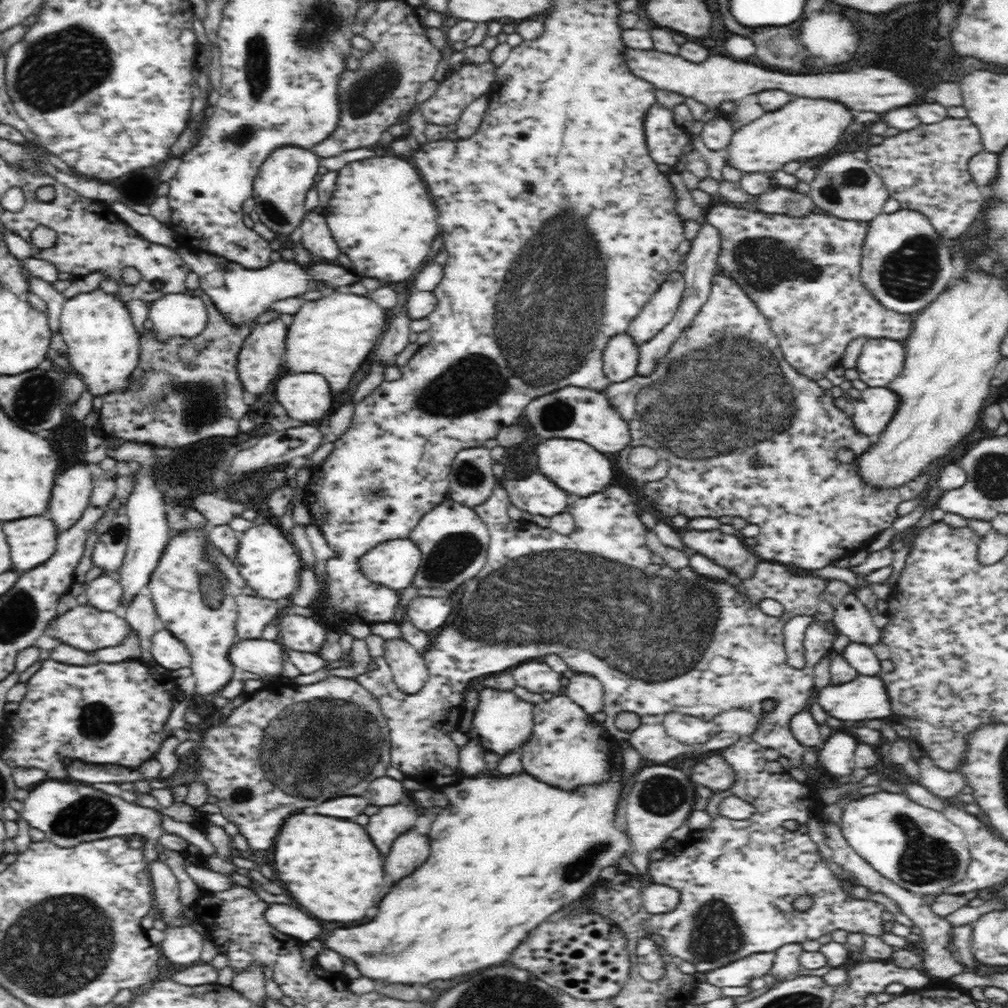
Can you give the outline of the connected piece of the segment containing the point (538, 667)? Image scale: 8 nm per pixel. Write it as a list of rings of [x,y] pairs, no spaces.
[[[526,662],[512,670],[516,684],[530,692],[556,692],[560,688],[560,674],[540,662]]]

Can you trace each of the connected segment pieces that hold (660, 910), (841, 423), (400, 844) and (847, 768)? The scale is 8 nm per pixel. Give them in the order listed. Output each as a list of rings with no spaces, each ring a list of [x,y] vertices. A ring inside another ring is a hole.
[[[651,883],[643,887],[641,906],[646,913],[661,915],[672,912],[680,902],[680,891],[671,886]]]
[[[716,274],[712,277],[710,284],[710,292],[704,306],[696,313],[694,320],[681,332],[678,336],[678,340],[672,344],[667,352],[667,356],[658,358],[652,372],[642,376],[641,374],[634,374],[626,380],[618,380],[616,382],[610,382],[608,386],[602,391],[610,401],[610,404],[616,409],[616,412],[620,413],[620,416],[629,424],[632,444],[631,448],[638,448],[638,446],[648,446],[656,450],[659,454],[660,460],[667,460],[671,462],[668,464],[670,469],[668,475],[657,482],[651,482],[648,485],[640,483],[640,488],[645,495],[650,496],[658,508],[658,512],[663,514],[664,517],[672,517],[674,514],[684,513],[686,516],[692,518],[720,518],[720,516],[736,516],[736,518],[742,518],[748,522],[748,524],[756,524],[760,526],[760,534],[756,537],[756,550],[752,550],[754,553],[758,553],[758,556],[764,561],[770,561],[773,563],[780,563],[789,569],[800,568],[800,570],[820,570],[820,568],[826,568],[830,564],[834,564],[836,560],[842,560],[842,558],[850,558],[858,552],[858,549],[867,550],[872,541],[884,530],[892,527],[895,520],[899,517],[898,508],[906,500],[916,498],[918,494],[926,490],[928,482],[932,474],[930,470],[923,470],[921,474],[918,474],[915,478],[912,478],[909,482],[896,487],[876,487],[872,485],[868,479],[864,479],[864,473],[860,468],[860,462],[862,458],[872,452],[872,448],[878,444],[876,436],[868,436],[863,432],[860,432],[855,425],[853,414],[848,415],[846,411],[838,408],[834,405],[835,396],[831,393],[831,389],[822,388],[817,385],[817,381],[812,380],[808,376],[800,374],[787,360],[784,353],[781,351],[780,343],[777,342],[777,336],[771,329],[770,323],[766,320],[762,313],[756,308],[748,295],[744,293],[740,285],[736,281],[724,276],[722,274]],[[696,410],[716,410],[716,416],[712,418],[704,418],[704,426],[702,424],[692,424],[694,418],[700,418],[700,416],[688,416],[688,414],[696,414]],[[840,448],[847,448],[854,454],[854,460],[844,464],[836,458],[838,450]],[[752,456],[760,456],[762,458],[761,467],[751,467],[750,460]]]
[[[406,832],[392,844],[390,852],[384,858],[384,870],[390,876],[392,884],[398,884],[426,862],[430,856],[428,844],[428,838],[420,836],[418,832]]]
[[[834,734],[830,740],[822,745],[822,752],[818,752],[817,760],[820,760],[820,766],[824,768],[826,776],[838,778],[839,781],[848,781],[852,770],[856,768],[854,762],[854,748],[858,740],[850,738],[848,734]]]

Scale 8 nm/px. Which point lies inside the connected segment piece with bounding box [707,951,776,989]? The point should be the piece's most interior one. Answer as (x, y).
(742, 972)

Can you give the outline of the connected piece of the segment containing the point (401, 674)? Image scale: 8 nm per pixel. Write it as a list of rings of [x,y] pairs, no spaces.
[[[403,638],[390,639],[385,644],[385,651],[396,687],[408,696],[418,694],[429,677],[423,655]]]

